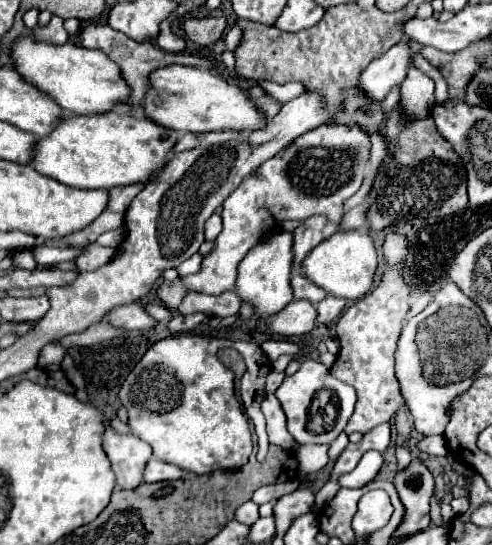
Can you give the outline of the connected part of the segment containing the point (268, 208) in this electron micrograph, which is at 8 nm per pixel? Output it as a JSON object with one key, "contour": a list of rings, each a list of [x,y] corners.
{"contour":[[[320,125],[300,135],[296,141],[292,141],[292,145],[276,153],[276,157],[260,165],[258,175],[244,179],[242,185],[224,201],[224,229],[214,239],[214,249],[204,255],[200,273],[194,273],[192,277],[178,277],[176,281],[164,281],[158,287],[158,299],[174,311],[178,309],[180,301],[192,291],[218,295],[222,291],[234,289],[236,265],[240,263],[240,259],[252,247],[268,239],[268,235],[280,231],[282,223],[288,219],[304,221],[308,217],[314,217],[316,213],[322,213],[328,217],[328,221],[338,223],[342,219],[338,231],[362,229],[366,225],[366,207],[354,207],[344,215],[342,205],[360,189],[368,153],[370,137],[358,125]]]}

